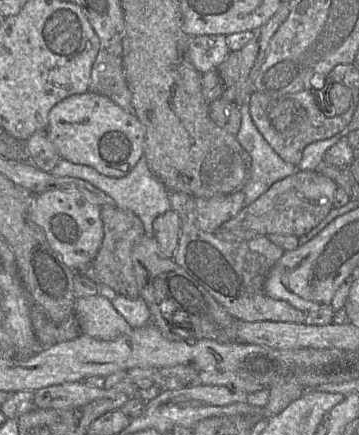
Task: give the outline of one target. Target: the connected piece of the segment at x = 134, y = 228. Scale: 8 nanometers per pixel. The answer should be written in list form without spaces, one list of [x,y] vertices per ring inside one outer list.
[[[103,205],[100,207],[100,214],[104,237],[100,249],[90,265],[87,277],[96,283],[108,285],[119,295],[128,299],[136,299],[140,294],[132,263],[132,249],[145,235],[143,223],[132,211],[117,206]]]

